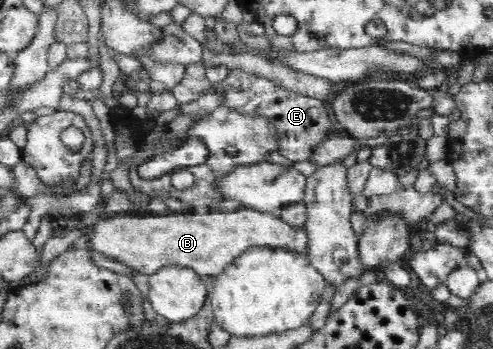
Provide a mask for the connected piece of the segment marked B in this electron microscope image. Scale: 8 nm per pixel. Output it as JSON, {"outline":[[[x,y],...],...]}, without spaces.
{"outline":[[[240,208],[231,212],[199,212],[182,211],[180,213],[168,213],[166,215],[121,215],[116,213],[114,217],[101,218],[91,227],[92,248],[100,251],[108,257],[128,265],[133,270],[144,274],[146,277],[156,273],[162,267],[188,267],[200,276],[217,276],[229,263],[239,258],[246,250],[252,247],[258,248],[285,248],[291,252],[306,254],[310,238],[305,226],[294,227],[286,223],[278,214],[256,211],[252,208]]]}

